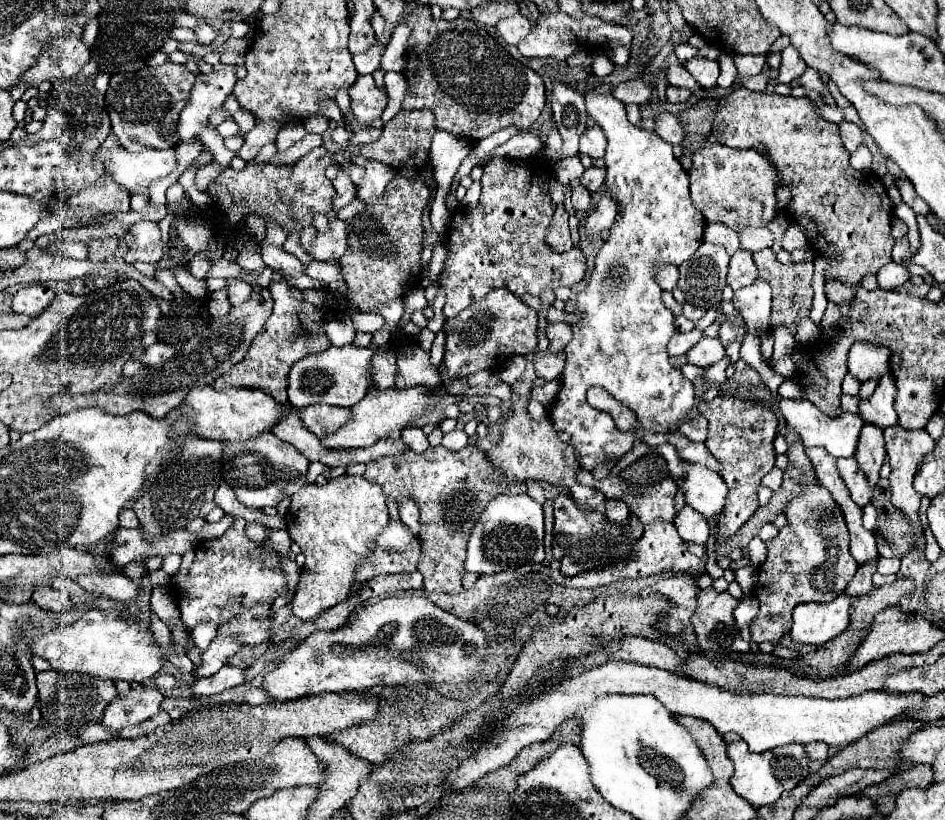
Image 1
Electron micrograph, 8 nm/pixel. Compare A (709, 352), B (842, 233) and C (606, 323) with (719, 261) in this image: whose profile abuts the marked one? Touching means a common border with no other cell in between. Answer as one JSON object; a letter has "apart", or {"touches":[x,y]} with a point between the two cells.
{"A":"apart","B":"apart","C":{"touches":[692,253]}}

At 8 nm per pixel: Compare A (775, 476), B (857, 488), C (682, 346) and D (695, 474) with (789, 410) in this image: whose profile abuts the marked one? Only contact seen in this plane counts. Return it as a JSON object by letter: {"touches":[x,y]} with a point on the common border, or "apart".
{"A":"apart","B":{"touches":[845,457]},"C":"apart","D":"apart"}

